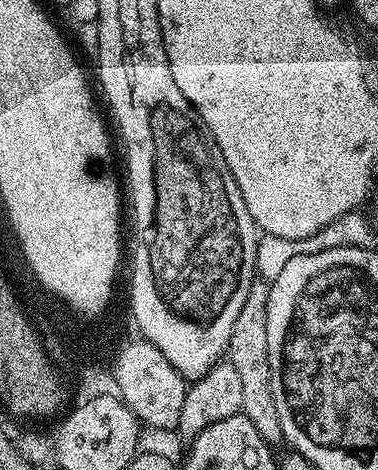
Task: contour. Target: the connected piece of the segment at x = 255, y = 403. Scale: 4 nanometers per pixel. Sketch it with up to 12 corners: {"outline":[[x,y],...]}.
{"outline":[[255,280],[231,332],[241,413],[270,444],[283,428],[267,356],[270,283]]}

